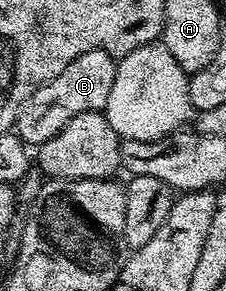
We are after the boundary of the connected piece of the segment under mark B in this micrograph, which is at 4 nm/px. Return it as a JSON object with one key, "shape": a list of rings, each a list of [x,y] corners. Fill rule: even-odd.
{"shape":[[[96,48],[87,50],[87,54],[79,54],[79,58],[75,58],[75,62],[67,66],[67,70],[63,70],[63,74],[39,85],[31,94],[31,98],[27,98],[17,116],[16,135],[20,136],[26,145],[39,146],[55,138],[59,130],[63,130],[63,126],[71,122],[71,118],[84,112],[101,112],[107,106],[107,98],[115,82],[116,69],[117,60],[103,50]]]}

